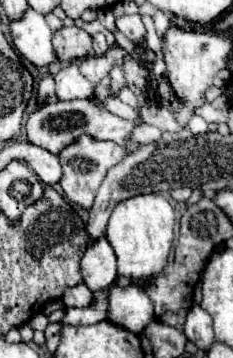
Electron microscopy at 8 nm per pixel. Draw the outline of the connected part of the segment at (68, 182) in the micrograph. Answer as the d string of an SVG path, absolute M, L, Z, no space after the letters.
M82 136L76 144L64 148L60 152L60 164L62 164L62 180L60 180L60 186L62 186L62 192L68 200L80 204L84 210L90 210L92 208L92 202L94 202L94 196L106 176L106 172L118 164L122 158L126 156L126 150L114 142L98 142L98 140L92 140L88 136Z

